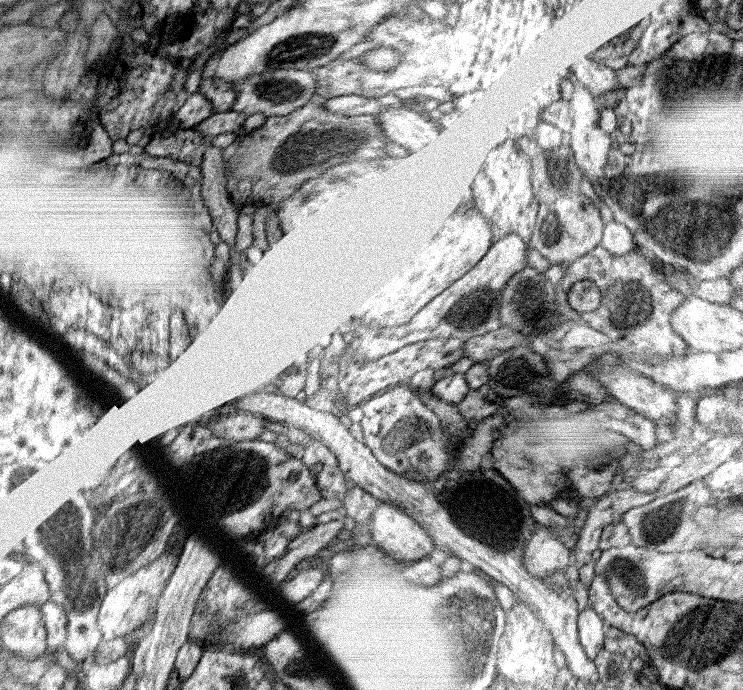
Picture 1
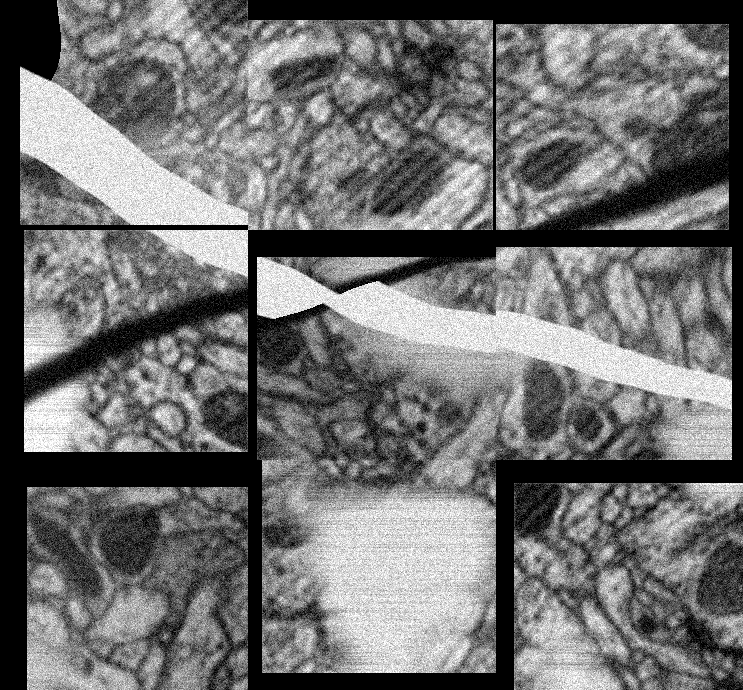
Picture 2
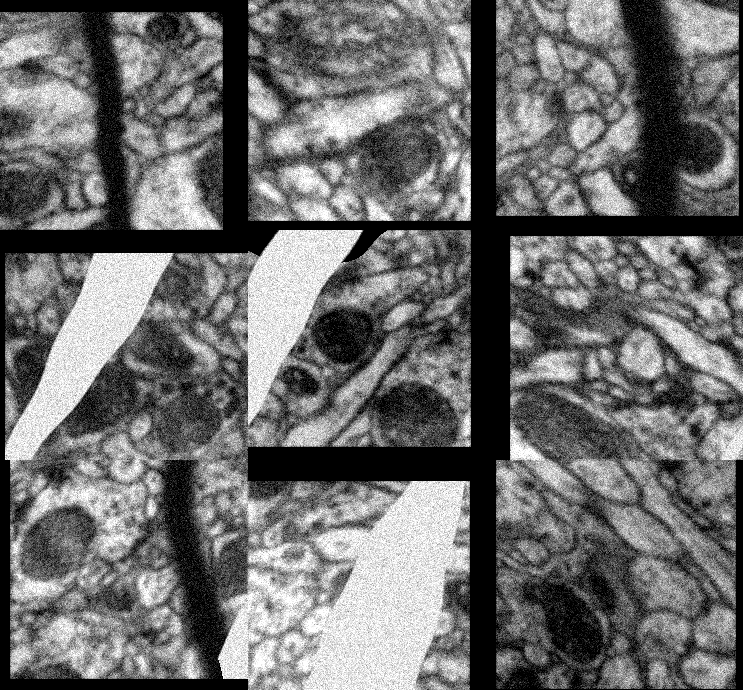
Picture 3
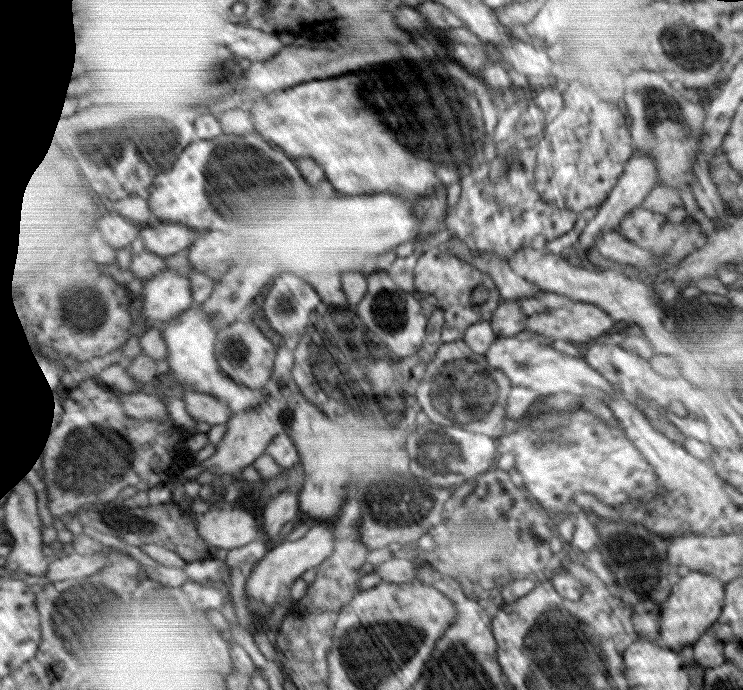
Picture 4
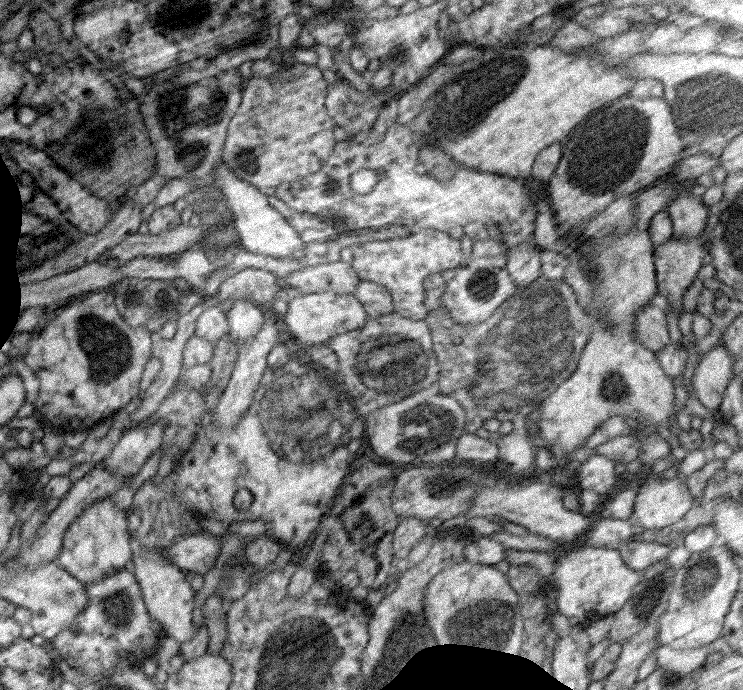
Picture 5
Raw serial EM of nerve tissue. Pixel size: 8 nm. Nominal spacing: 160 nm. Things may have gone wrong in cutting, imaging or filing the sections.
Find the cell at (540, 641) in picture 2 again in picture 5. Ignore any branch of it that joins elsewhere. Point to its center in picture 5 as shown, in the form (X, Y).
(662, 503)

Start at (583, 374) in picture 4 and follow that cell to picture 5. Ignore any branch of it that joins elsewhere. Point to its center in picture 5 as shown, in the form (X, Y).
(310, 321)

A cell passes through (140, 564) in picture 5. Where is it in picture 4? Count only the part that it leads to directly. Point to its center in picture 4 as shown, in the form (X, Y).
(695, 602)

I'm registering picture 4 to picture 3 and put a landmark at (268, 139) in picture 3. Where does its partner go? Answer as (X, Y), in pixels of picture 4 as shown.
(587, 318)

